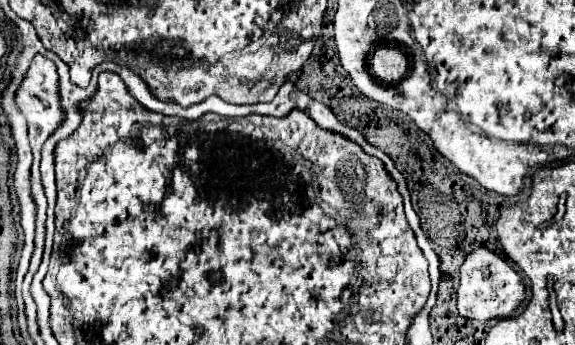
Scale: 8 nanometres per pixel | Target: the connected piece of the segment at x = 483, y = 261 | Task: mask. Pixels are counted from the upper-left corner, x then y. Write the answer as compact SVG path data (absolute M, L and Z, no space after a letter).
M478 246L466 254L464 264L460 266L460 286L456 292L460 316L468 320L488 322L500 316L510 316L522 300L524 300L522 278L502 256L488 250L486 246Z

